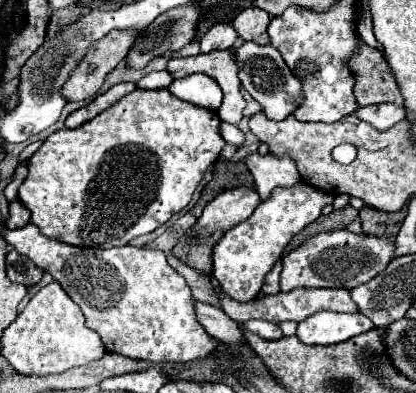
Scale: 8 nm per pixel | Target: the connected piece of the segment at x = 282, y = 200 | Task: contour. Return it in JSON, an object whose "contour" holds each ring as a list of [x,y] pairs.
{"contour":[[[303,182],[291,188],[277,188],[269,200],[257,206],[255,214],[247,222],[225,232],[213,248],[213,276],[219,280],[223,292],[237,302],[253,300],[259,294],[267,272],[281,258],[283,248],[297,232],[315,222],[321,216],[321,208],[331,204],[333,198],[333,194],[325,194],[323,190],[315,190]]]}

